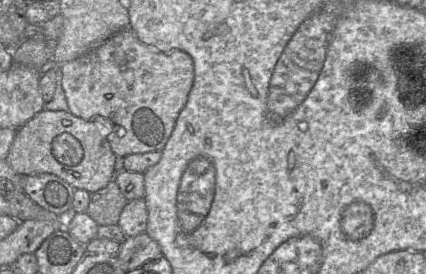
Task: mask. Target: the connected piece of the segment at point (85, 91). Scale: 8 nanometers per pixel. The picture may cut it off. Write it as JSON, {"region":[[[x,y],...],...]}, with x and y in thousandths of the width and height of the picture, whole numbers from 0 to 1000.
{"region":[[[308,102],[286,106],[232,172],[141,237],[148,325],[162,409],[181,427],[225,423],[239,456],[270,456],[254,518],[272,569],[378,551],[394,515],[415,431],[437,380],[455,292],[448,204],[425,182],[378,190],[326,146]]]}

